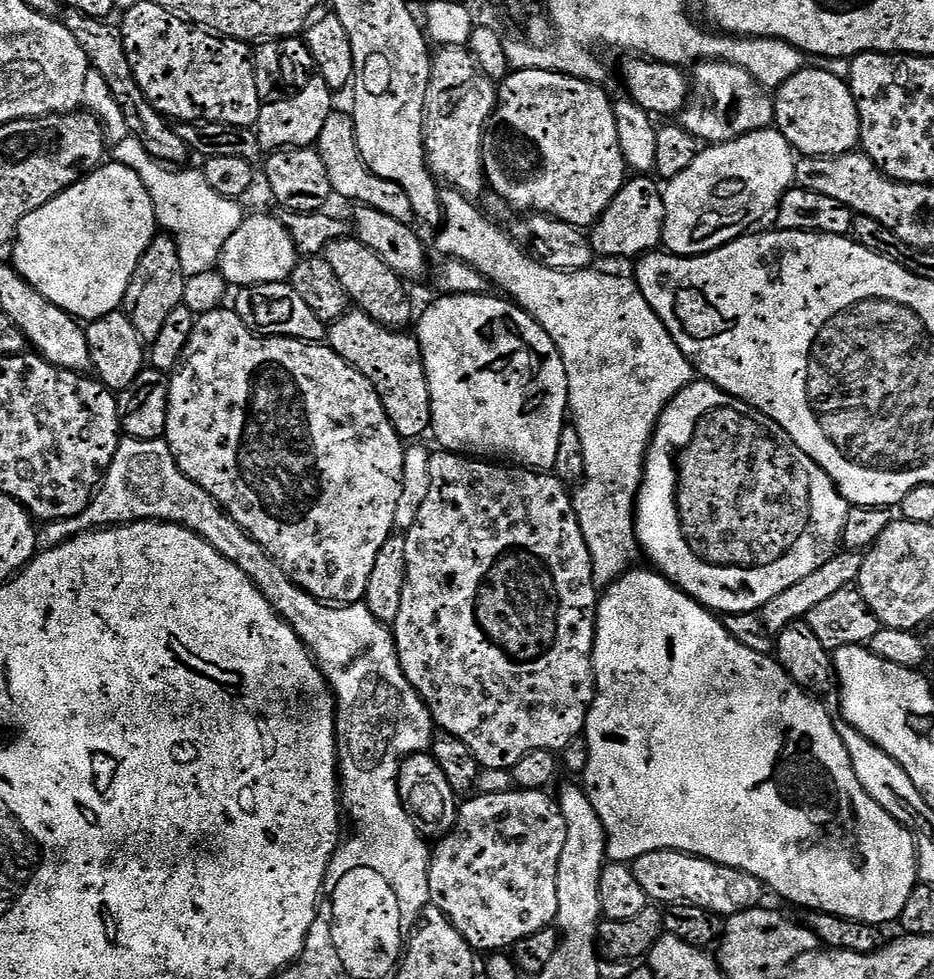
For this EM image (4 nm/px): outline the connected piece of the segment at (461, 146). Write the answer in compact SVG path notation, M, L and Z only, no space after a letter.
M471 51L444 52L435 57L435 67L438 69L438 84L444 87L440 96L440 105L436 108L436 117L431 117L430 131L426 136L426 151L428 166L433 176L444 180L457 192L463 192L469 198L476 198L480 191L486 188L485 157L486 133L493 123L498 107L498 88L486 73L480 68L476 57Z

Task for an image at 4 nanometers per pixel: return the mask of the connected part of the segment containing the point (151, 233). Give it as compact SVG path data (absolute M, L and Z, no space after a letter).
M108 162L97 168L91 176L85 176L75 186L66 189L61 196L55 196L46 206L26 214L26 218L22 220L16 231L14 247L11 249L11 252L13 251L13 261L11 260L11 263L20 276L26 278L26 282L30 282L30 286L34 290L38 290L38 294L42 294L54 306L58 306L64 312L69 312L81 322L100 320L103 316L109 316L111 312L117 311L125 303L128 287L132 281L133 274L136 273L136 267L139 266L141 258L148 253L148 248L157 235L156 223L158 223L156 208L152 205L152 199L142 182L142 178L138 178L138 174L134 174L134 170L130 170L126 166L115 162Z

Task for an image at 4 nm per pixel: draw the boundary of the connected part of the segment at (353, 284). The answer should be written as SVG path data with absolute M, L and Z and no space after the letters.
M359 238L336 240L328 248L326 259L334 269L334 274L338 274L338 282L342 282L342 286L348 292L349 301L359 311L393 330L407 329L407 324L413 323L412 300L404 289L405 281L381 256L374 254L370 246L363 244Z

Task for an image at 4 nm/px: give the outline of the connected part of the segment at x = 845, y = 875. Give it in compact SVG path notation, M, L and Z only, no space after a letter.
M633 570L621 576L619 580L608 586L607 590L599 597L598 600L598 667L596 669L596 701L592 703L592 709L588 711L588 721L584 727L584 736L588 740L588 765L584 768L583 783L587 785L586 791L594 810L598 810L598 818L602 818L602 826L608 835L608 858L612 862L631 862L636 860L642 854L650 854L658 850L669 848L672 852L689 852L691 856L701 856L707 860L718 862L722 866L730 866L738 870L746 870L746 874L754 874L764 883L765 889L777 892L784 900L789 900L792 904L801 904L804 910L813 912L829 912L842 918L851 920L861 920L867 924L885 926L891 922L899 921L902 910L906 910L906 898L915 890L917 877L917 843L913 835L913 829L906 828L892 817L883 806L874 802L870 794L858 782L858 774L854 772L854 766L850 762L850 754L840 737L840 730L837 721L832 721L832 716L828 713L828 708L824 704L819 704L815 695L809 694L800 688L786 674L786 670L771 655L755 653L754 650L742 646L738 640L735 640L730 633L724 629L721 617L713 614L703 604L699 604L693 596L688 596L681 588L677 588L667 576L659 571L640 572Z

